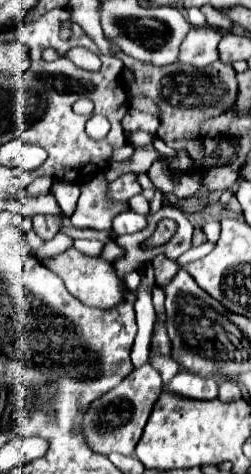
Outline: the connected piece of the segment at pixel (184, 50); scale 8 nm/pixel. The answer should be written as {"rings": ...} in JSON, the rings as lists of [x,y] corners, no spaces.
{"rings":[[[191,28],[181,44],[179,62],[191,66],[207,66],[215,62],[219,58],[217,56],[219,36],[221,30],[217,28]]]}

